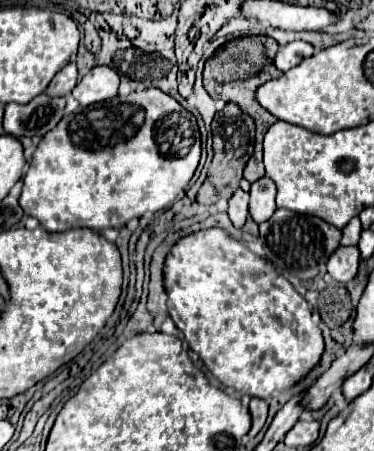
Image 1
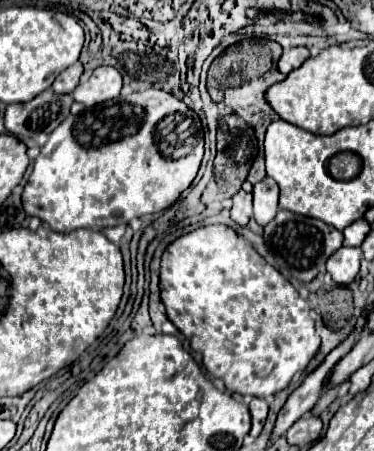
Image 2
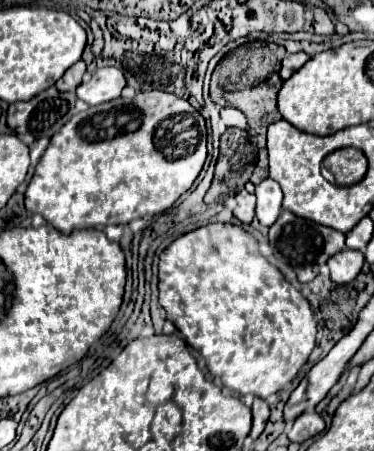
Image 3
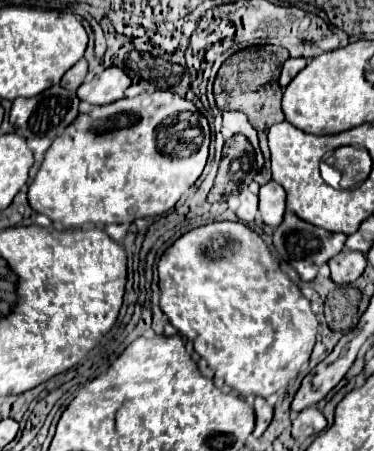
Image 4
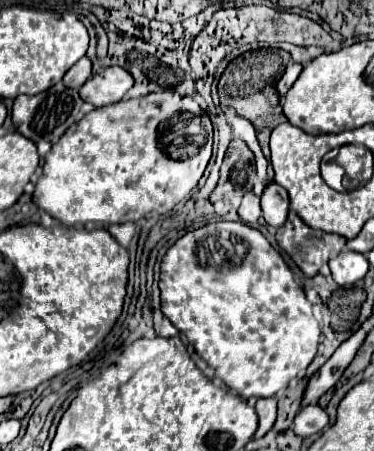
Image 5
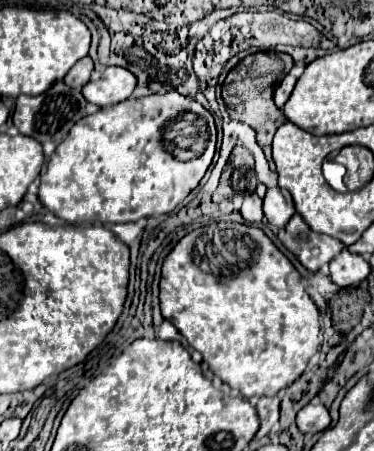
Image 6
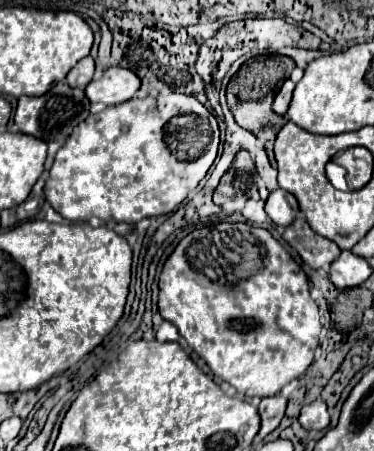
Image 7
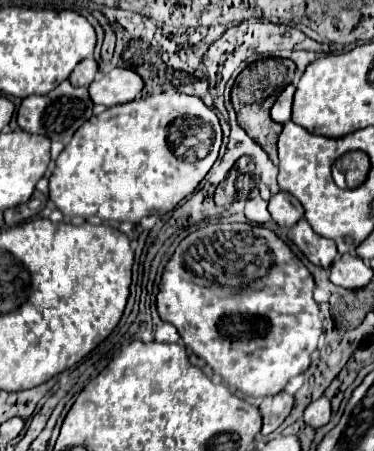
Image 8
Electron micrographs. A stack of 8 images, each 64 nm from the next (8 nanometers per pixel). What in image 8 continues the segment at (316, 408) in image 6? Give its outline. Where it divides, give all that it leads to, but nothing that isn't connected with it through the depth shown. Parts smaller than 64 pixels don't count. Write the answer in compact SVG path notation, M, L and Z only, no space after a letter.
M322 396L322 398L314 400L312 404L308 404L302 420L312 428L320 428L320 426L328 424L328 420L330 420L330 400Z

